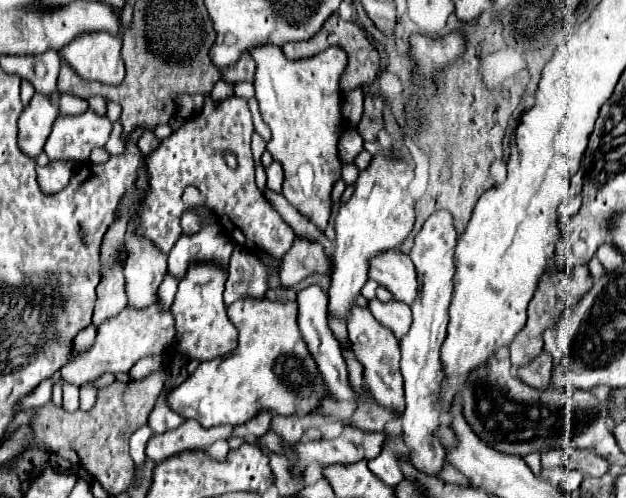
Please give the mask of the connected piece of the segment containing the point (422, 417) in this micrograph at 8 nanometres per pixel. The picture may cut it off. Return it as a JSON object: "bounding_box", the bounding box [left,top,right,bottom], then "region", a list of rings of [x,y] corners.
{"bounding_box":[399,212,457,476],"region":[[[435,212],[427,218],[423,228],[415,236],[415,244],[409,252],[409,258],[413,260],[417,270],[419,292],[417,292],[417,300],[411,304],[413,324],[409,332],[399,340],[401,374],[405,380],[405,400],[407,400],[407,408],[401,416],[403,422],[401,436],[411,452],[411,464],[427,476],[437,476],[445,464],[445,450],[439,438],[435,436],[439,428],[437,388],[441,388],[441,344],[447,334],[447,322],[449,322],[447,310],[453,294],[455,246],[457,246],[457,232],[451,224],[451,214]]]}

